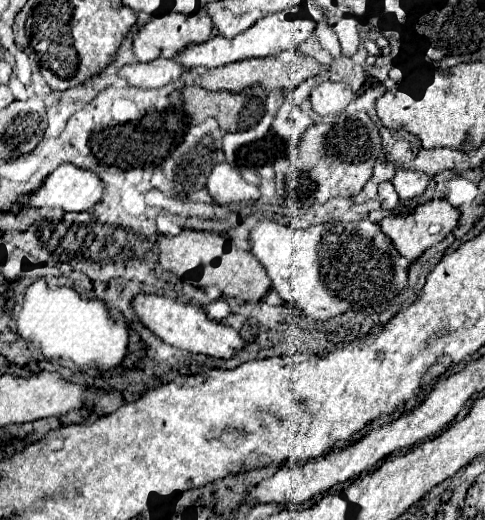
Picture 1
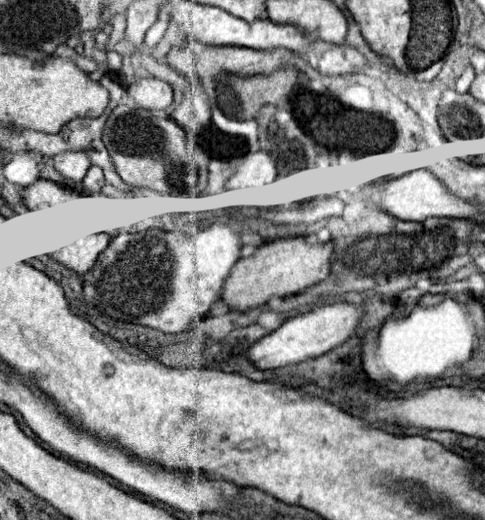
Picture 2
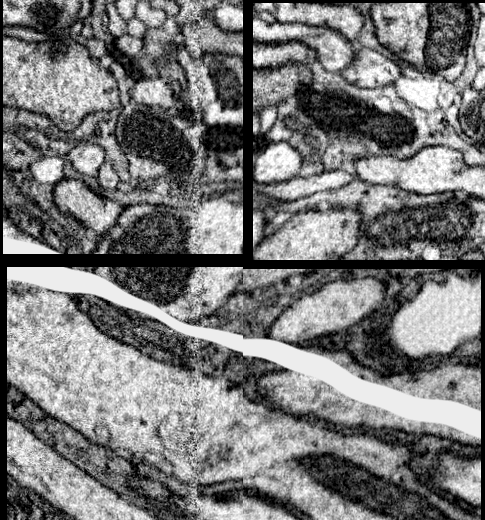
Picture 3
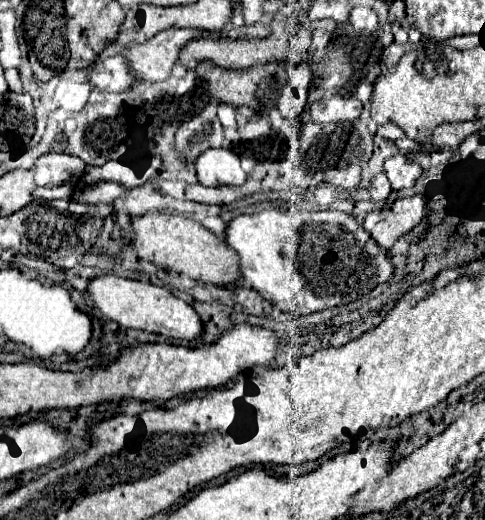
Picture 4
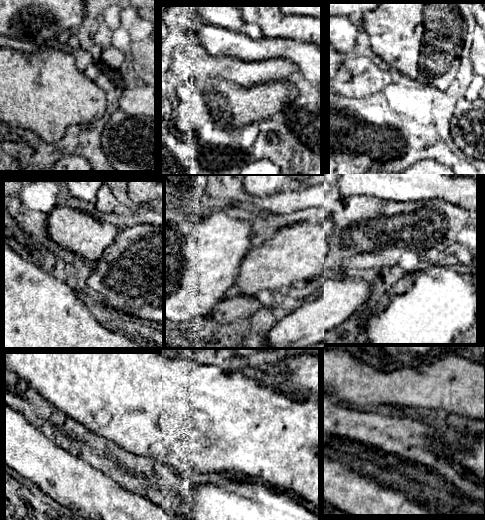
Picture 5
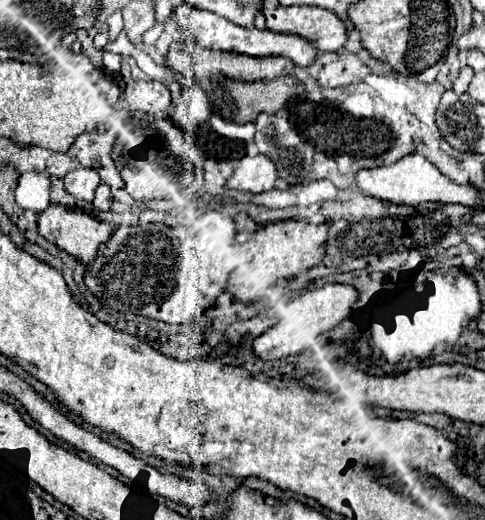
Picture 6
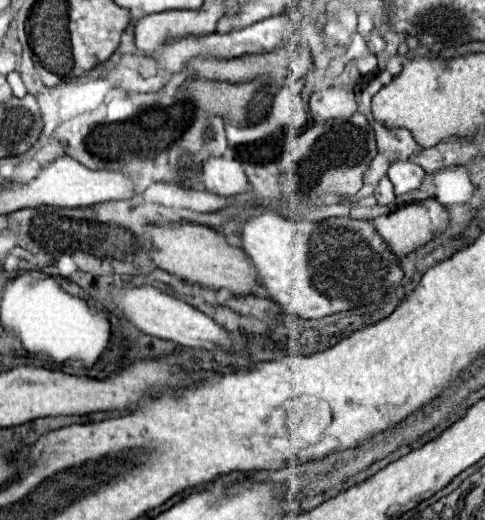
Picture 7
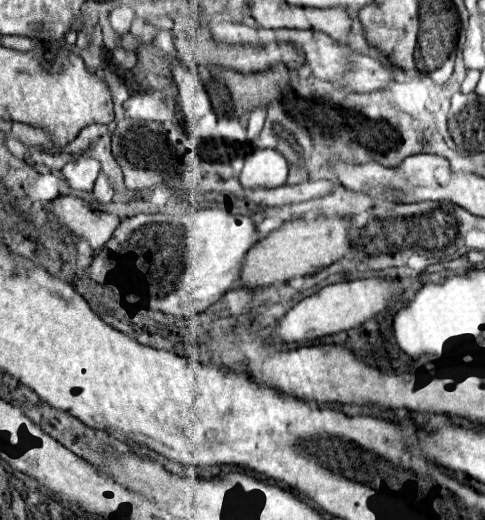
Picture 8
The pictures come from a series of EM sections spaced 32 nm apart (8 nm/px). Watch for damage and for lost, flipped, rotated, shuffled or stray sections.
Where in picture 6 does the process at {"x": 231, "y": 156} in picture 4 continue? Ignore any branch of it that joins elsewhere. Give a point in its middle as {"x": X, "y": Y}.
{"x": 255, "y": 174}

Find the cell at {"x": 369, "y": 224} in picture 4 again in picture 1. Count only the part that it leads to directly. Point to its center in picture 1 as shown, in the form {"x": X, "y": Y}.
{"x": 417, "y": 230}

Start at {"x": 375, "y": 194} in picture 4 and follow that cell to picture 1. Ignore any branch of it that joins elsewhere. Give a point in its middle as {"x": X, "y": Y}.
{"x": 388, "y": 198}

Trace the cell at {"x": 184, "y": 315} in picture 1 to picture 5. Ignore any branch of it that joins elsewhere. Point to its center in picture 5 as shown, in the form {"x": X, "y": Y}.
{"x": 327, "y": 305}

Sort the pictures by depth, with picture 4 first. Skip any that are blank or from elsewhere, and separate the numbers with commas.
4, 8, 3, 5, 7, 6, 2, 1

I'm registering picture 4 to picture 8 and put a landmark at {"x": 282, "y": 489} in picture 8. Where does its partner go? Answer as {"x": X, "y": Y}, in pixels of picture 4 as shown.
{"x": 202, "y": 489}

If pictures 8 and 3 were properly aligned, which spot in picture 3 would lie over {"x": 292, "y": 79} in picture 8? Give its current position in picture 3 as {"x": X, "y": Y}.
{"x": 305, "y": 73}

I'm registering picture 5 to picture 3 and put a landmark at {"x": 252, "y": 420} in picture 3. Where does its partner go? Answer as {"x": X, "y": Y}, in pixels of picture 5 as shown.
{"x": 254, "y": 406}

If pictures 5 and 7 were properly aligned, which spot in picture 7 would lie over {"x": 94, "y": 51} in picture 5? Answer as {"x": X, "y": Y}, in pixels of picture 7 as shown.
{"x": 382, "y": 55}

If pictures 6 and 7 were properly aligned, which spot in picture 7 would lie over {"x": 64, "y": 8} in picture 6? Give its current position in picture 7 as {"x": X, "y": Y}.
{"x": 416, "y": 13}

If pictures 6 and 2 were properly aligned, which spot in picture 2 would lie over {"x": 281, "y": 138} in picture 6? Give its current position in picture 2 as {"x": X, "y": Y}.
{"x": 281, "y": 130}

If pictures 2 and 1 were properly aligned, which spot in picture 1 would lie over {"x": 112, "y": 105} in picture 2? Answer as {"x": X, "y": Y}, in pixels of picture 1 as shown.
{"x": 370, "y": 113}

